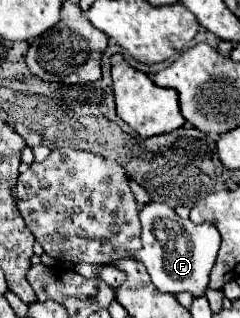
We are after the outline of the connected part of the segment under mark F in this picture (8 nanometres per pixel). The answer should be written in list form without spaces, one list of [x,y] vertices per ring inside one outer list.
[[[147,203],[139,209],[141,219],[141,243],[143,247],[137,251],[135,259],[139,259],[147,273],[151,275],[153,285],[161,293],[181,293],[189,291],[195,297],[201,297],[209,283],[211,267],[215,265],[215,257],[221,245],[219,231],[213,223],[195,225],[189,219],[181,219],[175,209],[167,203]]]

